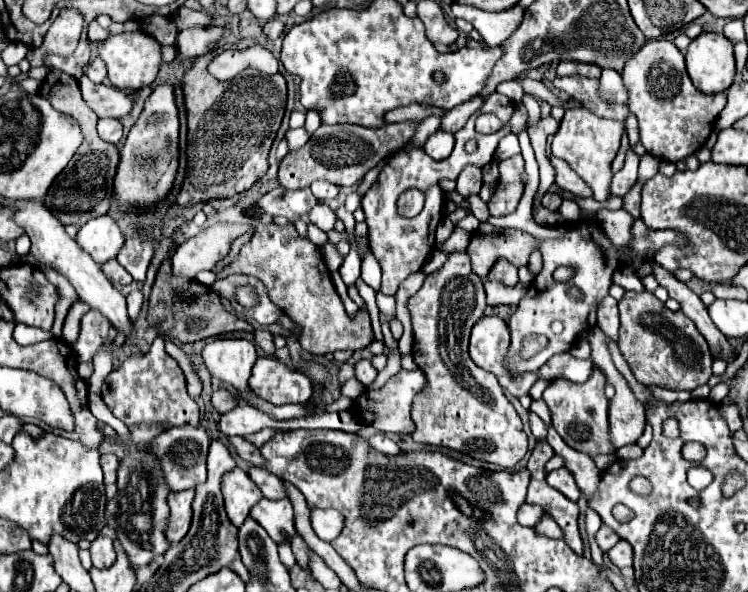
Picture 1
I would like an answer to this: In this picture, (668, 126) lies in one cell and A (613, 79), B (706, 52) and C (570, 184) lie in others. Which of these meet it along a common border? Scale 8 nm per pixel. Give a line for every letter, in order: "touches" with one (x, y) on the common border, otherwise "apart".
A: touches (624, 88)
B: touches (693, 82)
C: apart

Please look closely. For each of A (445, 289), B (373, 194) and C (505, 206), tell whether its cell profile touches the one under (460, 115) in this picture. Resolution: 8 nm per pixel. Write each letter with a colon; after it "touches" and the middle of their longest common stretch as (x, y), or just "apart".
A: apart
B: touches (471, 116)
C: apart

